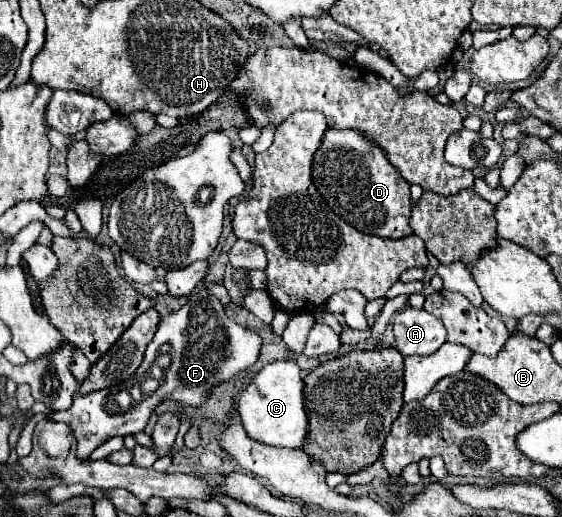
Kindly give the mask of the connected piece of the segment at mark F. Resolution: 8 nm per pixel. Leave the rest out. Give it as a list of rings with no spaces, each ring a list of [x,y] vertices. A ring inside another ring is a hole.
[[[201,289],[201,293],[191,297],[177,313],[171,313],[161,319],[161,323],[155,331],[155,337],[145,351],[145,359],[133,377],[129,377],[127,381],[123,381],[115,387],[103,389],[103,391],[93,391],[91,395],[77,393],[71,409],[53,411],[53,413],[49,413],[49,419],[63,421],[73,429],[73,435],[77,439],[77,455],[79,455],[79,459],[87,459],[93,453],[93,449],[103,445],[107,439],[111,439],[115,435],[125,437],[125,435],[133,435],[133,433],[143,431],[149,417],[153,415],[157,405],[161,405],[163,401],[177,401],[177,403],[191,405],[191,407],[205,405],[213,387],[231,381],[237,373],[249,369],[257,361],[259,351],[261,351],[261,343],[263,341],[255,331],[241,327],[225,311],[225,307],[221,305],[221,301],[217,297],[209,295],[207,289]]]

